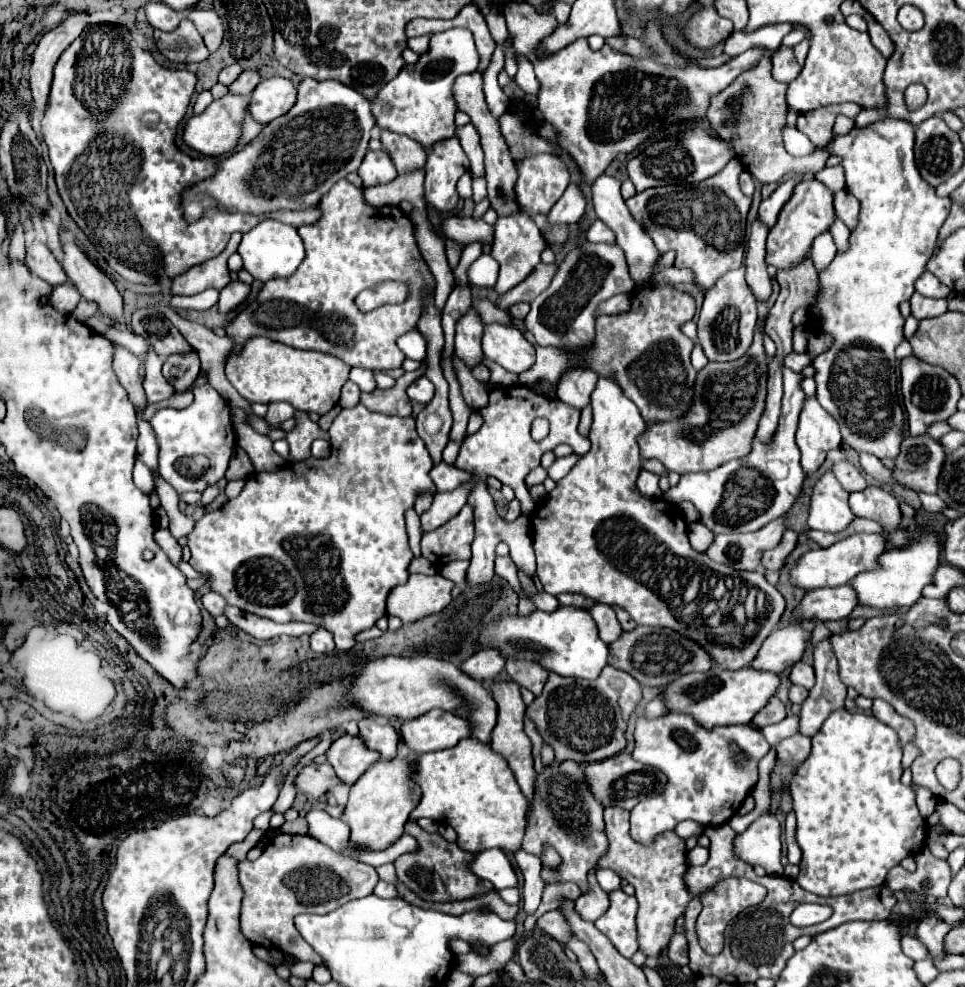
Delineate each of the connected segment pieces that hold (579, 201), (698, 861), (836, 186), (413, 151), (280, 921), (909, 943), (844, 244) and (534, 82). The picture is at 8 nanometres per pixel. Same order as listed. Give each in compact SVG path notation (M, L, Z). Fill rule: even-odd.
M569 184L565 194L549 212L549 222L553 224L575 224L585 214L585 194L577 184Z
M695 846L695 848L689 852L689 864L691 864L691 866L701 866L701 864L707 862L707 856L709 856L707 848Z
M841 166L835 168L823 168L821 172L815 174L819 182L823 182L831 192L839 192L845 188L845 170Z
M381 132L379 140L391 156L397 172L407 174L425 168L427 152L415 140L407 140L407 136L395 136L395 132Z
M279 834L271 840L265 852L255 860L241 860L239 880L245 890L241 910L241 930L255 946L275 948L301 962L323 964L323 958L301 938L293 918L297 914L327 914L349 900L373 894L379 876L373 866L355 858L347 858L313 836Z
M903 936L901 946L903 946L903 952L905 952L909 958L913 958L913 960L923 960L923 958L927 958L927 956L929 956L927 946L925 946L919 938Z
M835 220L833 228L831 228L831 236L833 236L839 252L845 252L845 250L849 248L849 234L851 234L851 232L847 230L847 226L845 226L841 220Z
M516 54L518 71L515 74L515 84L525 92L525 94L539 94L539 80L535 76L533 65L523 55Z

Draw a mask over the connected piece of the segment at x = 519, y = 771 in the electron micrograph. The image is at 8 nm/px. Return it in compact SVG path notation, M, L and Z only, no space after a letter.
M495 680L493 686L491 686L491 692L493 692L493 698L497 700L497 706L499 706L499 718L497 718L497 726L493 728L493 734L491 734L491 748L501 754L507 762L509 762L509 768L513 770L515 778L517 778L517 784L521 788L521 792L527 796L527 800L533 798L533 784L535 784L535 778L537 778L537 772L533 768L533 756L531 756L531 740L527 738L527 734L523 732L523 714L525 714L525 704L521 700L521 686L515 682L515 680Z

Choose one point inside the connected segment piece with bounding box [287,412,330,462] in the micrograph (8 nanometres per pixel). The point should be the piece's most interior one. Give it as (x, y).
(300, 439)

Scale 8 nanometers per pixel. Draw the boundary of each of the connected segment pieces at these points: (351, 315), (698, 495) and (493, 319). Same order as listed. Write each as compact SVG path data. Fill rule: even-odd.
M339 180L319 202L323 216L313 226L301 226L299 234L305 242L307 256L289 278L273 278L263 284L255 302L247 304L227 326L225 332L233 342L231 354L239 352L247 340L253 336L265 336L275 342L287 344L301 350L319 350L331 354L345 364L367 368L367 370L391 370L401 368L403 354L397 348L395 340L413 330L421 316L421 284L435 284L433 274L425 266L419 248L413 238L413 224L399 206L373 208L363 200L363 190L355 188L347 180ZM395 280L403 282L409 288L407 300L397 306L381 306L373 312L363 314L355 306L355 296L367 288L375 288L381 282Z
M789 368L783 370L783 380L785 380L783 412L775 440L771 444L755 440L753 452L745 458L731 460L729 464L713 472L683 474L681 482L675 488L669 488L663 494L663 498L671 504L681 504L683 500L693 502L695 508L701 512L701 522L715 534L753 532L769 524L769 520L785 514L797 502L805 480L805 472L799 464L799 448L795 444L797 416L805 400L805 392L801 388L803 378L805 378L803 374L795 374Z
M479 295L473 296L472 304L479 313L484 324L495 323L513 326L513 320L509 318L509 314L507 314L506 311L497 308L488 297Z

